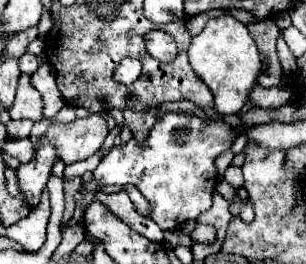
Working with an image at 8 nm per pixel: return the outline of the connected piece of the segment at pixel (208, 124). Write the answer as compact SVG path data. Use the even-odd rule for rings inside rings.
M165 113L157 119L147 135L147 143L139 145L133 137L129 143L111 147L93 171L93 181L85 183L87 197L83 205L93 201L101 185L135 185L151 203L151 219L161 229L177 229L189 219L197 219L211 207L211 195L217 185L215 159L233 145L233 127L225 121L203 121L195 113Z

